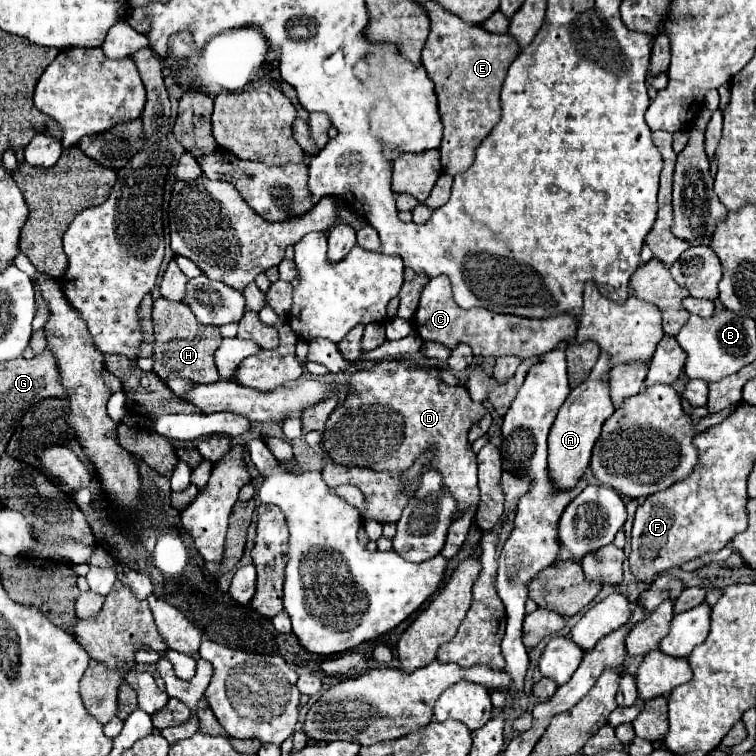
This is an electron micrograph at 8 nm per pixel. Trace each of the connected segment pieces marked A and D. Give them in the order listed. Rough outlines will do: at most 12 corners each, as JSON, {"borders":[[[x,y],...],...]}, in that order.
{"borders":[[[610,357],[572,389],[548,437],[552,481],[584,475],[614,413]],[[386,361],[352,375],[324,455],[444,475],[460,517],[478,505],[468,429],[486,413],[462,385]]]}

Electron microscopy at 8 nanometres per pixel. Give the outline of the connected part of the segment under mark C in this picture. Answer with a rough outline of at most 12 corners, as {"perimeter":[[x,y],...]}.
{"perimeter":[[446,275],[422,289],[424,341],[474,355],[546,355],[576,337],[576,317],[460,309]]}

